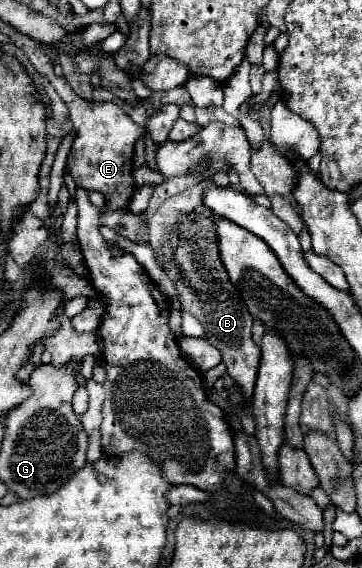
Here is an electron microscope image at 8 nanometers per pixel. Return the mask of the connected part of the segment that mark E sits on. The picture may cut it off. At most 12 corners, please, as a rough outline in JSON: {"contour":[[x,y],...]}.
{"contour":[[51,85],[77,133],[67,171],[125,209],[145,129],[115,103]]}

